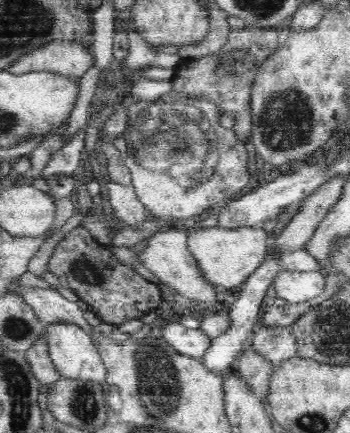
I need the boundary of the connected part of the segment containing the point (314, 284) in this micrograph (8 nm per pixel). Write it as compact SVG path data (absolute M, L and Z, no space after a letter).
M281 270L273 278L273 286L279 298L295 304L311 300L325 288L326 277L319 271L289 272Z

